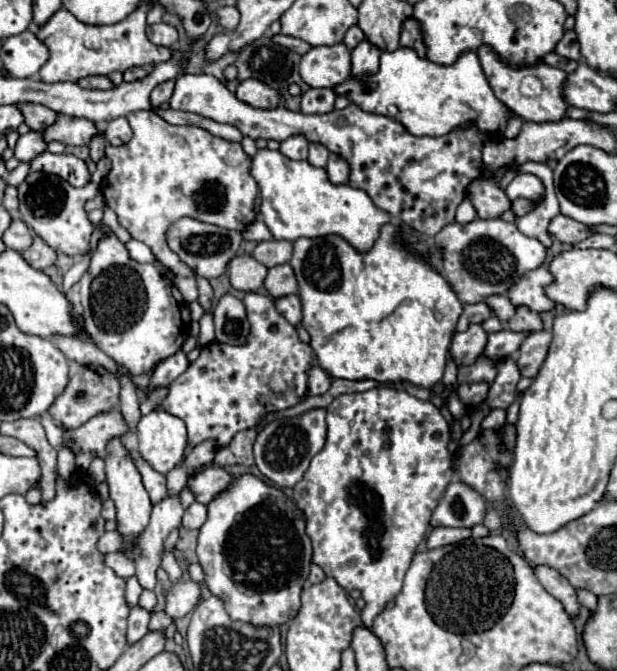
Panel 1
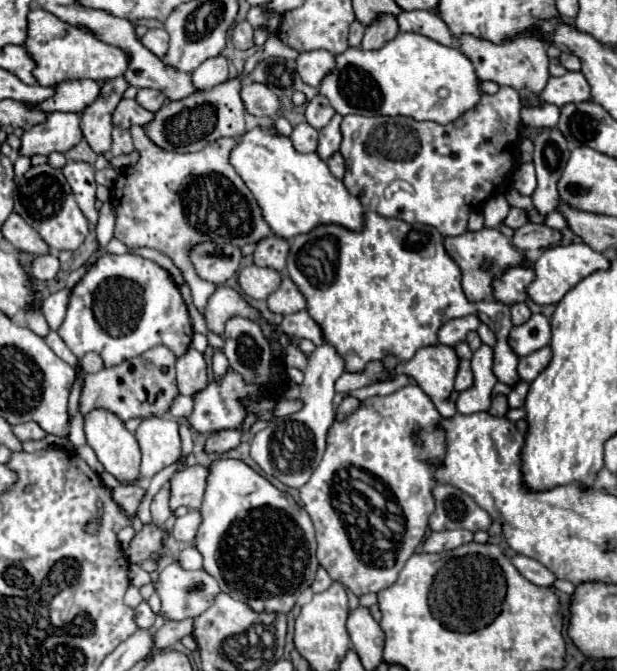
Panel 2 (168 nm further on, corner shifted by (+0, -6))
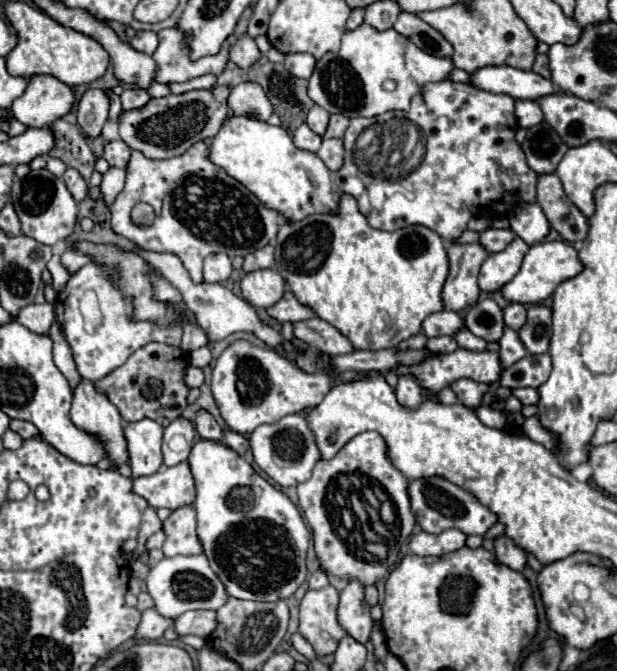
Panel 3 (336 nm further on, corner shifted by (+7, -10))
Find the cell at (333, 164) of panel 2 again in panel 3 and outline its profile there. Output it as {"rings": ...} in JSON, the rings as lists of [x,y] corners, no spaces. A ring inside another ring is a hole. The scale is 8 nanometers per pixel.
{"rings":[[[342,138],[338,140],[322,140],[322,148],[318,150],[320,160],[330,168],[330,170],[340,170],[344,162],[344,144]]]}

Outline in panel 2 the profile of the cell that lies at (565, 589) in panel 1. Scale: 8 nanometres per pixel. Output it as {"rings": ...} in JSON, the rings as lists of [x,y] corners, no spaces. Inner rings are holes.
{"rings":[[[513,556],[513,564],[515,568],[533,584],[537,586],[543,586],[543,588],[551,588],[555,586],[555,574],[549,572],[543,564],[539,564],[537,560],[533,558],[527,558],[527,556]]]}

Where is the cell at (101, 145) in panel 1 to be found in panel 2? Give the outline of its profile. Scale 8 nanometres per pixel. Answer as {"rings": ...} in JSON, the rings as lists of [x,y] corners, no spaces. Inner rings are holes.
{"rings":[[[125,76],[109,80],[103,84],[99,98],[87,106],[81,114],[81,130],[87,144],[97,154],[107,154],[111,148],[111,114],[123,98],[123,92],[129,88]]]}

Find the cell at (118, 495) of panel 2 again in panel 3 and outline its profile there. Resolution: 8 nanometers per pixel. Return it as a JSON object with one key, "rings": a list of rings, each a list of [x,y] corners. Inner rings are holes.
{"rings":[[[188,462],[178,466],[162,466],[156,474],[134,478],[134,492],[148,500],[154,508],[170,508],[194,502],[194,478]]]}

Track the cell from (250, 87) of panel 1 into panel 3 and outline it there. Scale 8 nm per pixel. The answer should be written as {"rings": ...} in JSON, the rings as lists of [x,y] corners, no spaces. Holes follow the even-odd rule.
{"rings":[[[242,82],[230,90],[228,106],[238,116],[254,116],[258,120],[268,120],[272,114],[272,104],[262,92],[260,84]]]}

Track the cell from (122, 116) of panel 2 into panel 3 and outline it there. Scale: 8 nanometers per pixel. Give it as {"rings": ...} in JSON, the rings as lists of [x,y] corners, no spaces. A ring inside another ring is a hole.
{"rings":[[[106,88],[106,96],[110,98],[110,120],[118,120],[120,112],[122,112],[122,104],[120,98],[112,92],[112,88]]]}

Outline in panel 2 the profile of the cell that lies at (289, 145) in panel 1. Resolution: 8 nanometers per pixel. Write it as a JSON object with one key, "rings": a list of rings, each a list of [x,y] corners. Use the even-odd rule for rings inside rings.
{"rings":[[[307,122],[295,126],[289,138],[293,142],[293,148],[297,148],[297,152],[301,152],[301,154],[313,152],[317,148],[317,130],[313,126],[309,126]]]}

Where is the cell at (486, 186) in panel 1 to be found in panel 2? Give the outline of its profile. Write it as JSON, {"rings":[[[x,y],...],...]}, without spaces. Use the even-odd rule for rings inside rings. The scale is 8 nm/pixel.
{"rings":[[[511,208],[509,216],[503,220],[503,224],[509,226],[509,228],[513,228],[513,230],[521,228],[525,222],[527,222],[527,214],[523,210],[519,210],[519,208]]]}

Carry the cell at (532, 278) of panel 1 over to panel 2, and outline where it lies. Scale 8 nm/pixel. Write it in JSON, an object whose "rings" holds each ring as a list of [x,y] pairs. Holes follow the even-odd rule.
{"rings":[[[511,268],[499,280],[493,282],[495,298],[507,306],[527,300],[527,288],[535,280],[535,272],[529,268]]]}

